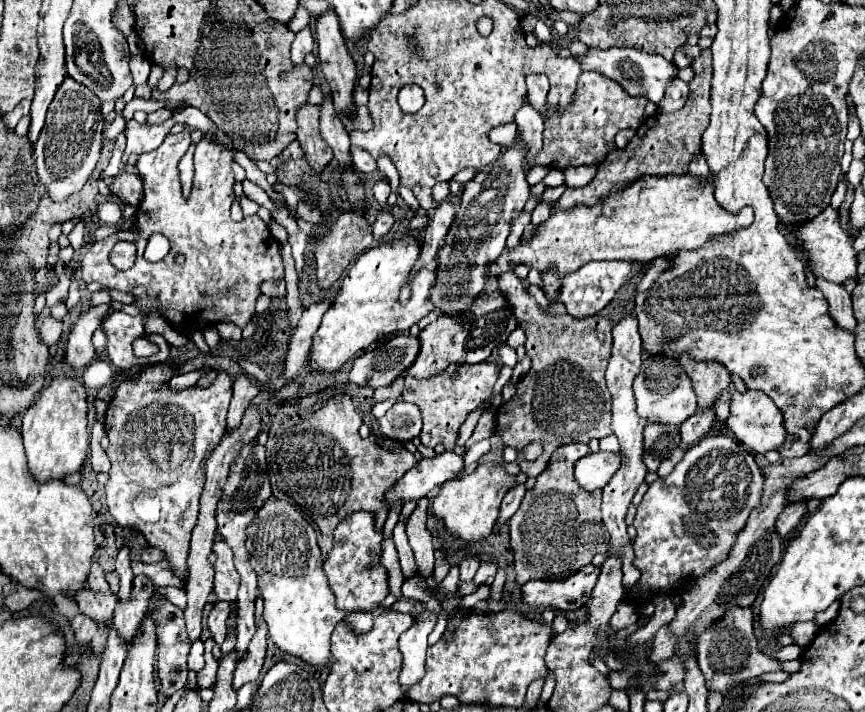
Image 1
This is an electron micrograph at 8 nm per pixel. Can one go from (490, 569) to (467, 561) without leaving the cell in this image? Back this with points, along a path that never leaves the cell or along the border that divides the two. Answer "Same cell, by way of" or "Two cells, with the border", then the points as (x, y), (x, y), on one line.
Two cells, with the border (473, 580), (482, 562)

